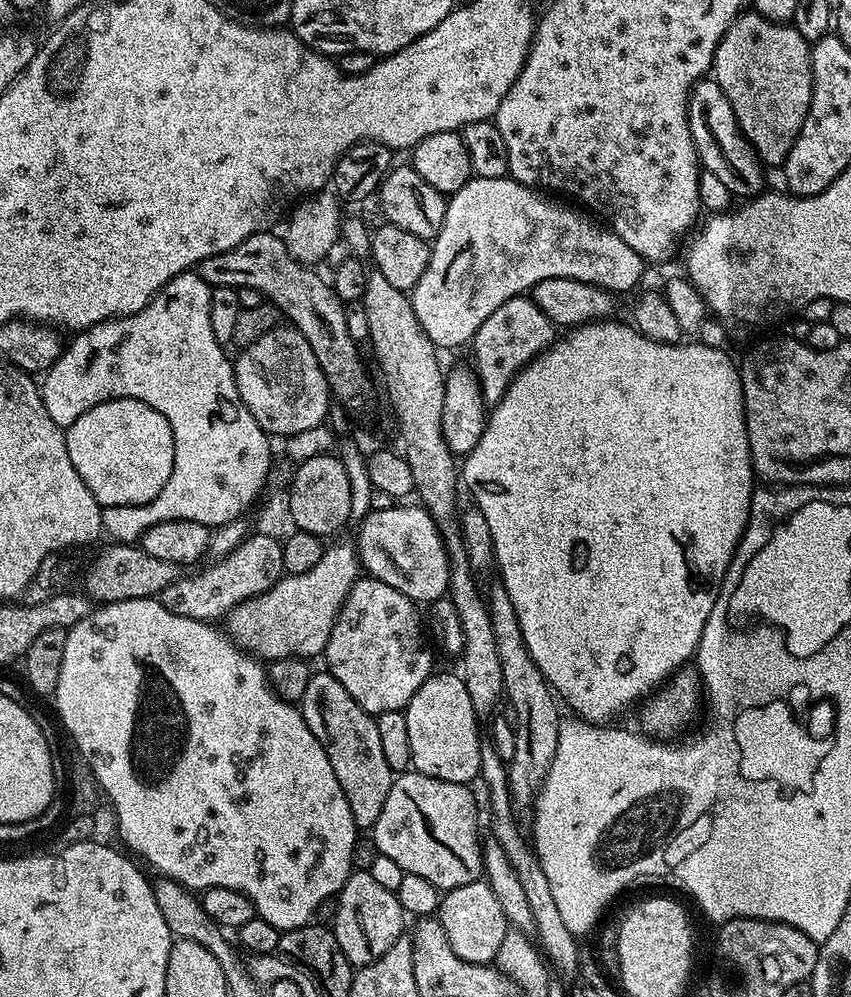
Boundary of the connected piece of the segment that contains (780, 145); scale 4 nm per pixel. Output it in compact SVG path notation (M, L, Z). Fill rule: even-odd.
M754 10L741 11L718 42L711 75L722 86L742 134L765 166L783 165L790 154L812 97L812 49L791 23L779 24Z

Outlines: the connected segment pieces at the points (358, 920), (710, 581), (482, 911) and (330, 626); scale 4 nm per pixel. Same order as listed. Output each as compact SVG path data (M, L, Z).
M356 870L348 877L348 881L341 886L338 895L338 910L334 921L336 941L346 954L346 958L353 966L373 964L405 931L404 920L406 913L398 902L395 892L374 882L368 870Z
M616 318L573 327L553 340L542 355L533 358L512 379L504 397L487 413L481 440L463 457L462 484L476 499L473 500L475 507L486 514L490 534L494 534L495 567L498 572L500 568L499 579L518 614L526 650L530 650L530 658L534 658L538 670L548 679L553 693L589 724L604 726L615 721L612 720L615 716L622 715L632 703L635 705L651 696L672 673L695 657L706 618L714 610L724 575L748 525L754 491L752 451L746 430L740 369L737 361L732 361L726 353L724 348L711 348L699 342L654 342L631 323L619 324Z
M483 879L447 889L440 902L438 919L442 930L446 930L446 938L450 938L454 954L471 964L492 964L510 930L502 905Z
M329 543L324 549L322 558L318 558L318 563L312 569L306 570L306 574L294 574L293 576L285 574L280 577L277 584L270 586L270 590L234 606L234 610L226 617L226 623L228 623L226 631L245 652L251 652L253 656L264 662L281 660L287 656L319 657L330 638L330 630L334 630L334 622L338 618L340 607L346 602L361 572L362 565L355 543Z

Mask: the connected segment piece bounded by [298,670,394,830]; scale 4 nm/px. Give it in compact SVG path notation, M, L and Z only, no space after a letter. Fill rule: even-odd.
M327 670L313 671L298 707L306 726L310 726L310 734L322 742L326 758L330 758L330 766L334 766L334 778L338 778L338 786L342 786L342 794L346 794L346 802L350 802L350 814L354 814L357 829L372 829L378 822L378 814L382 814L382 806L386 806L386 794L390 794L394 779L382 751L376 716L362 710L362 706L346 694L346 686L342 686L342 682Z

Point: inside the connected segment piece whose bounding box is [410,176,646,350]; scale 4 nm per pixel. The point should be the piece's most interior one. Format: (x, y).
(499, 238)

